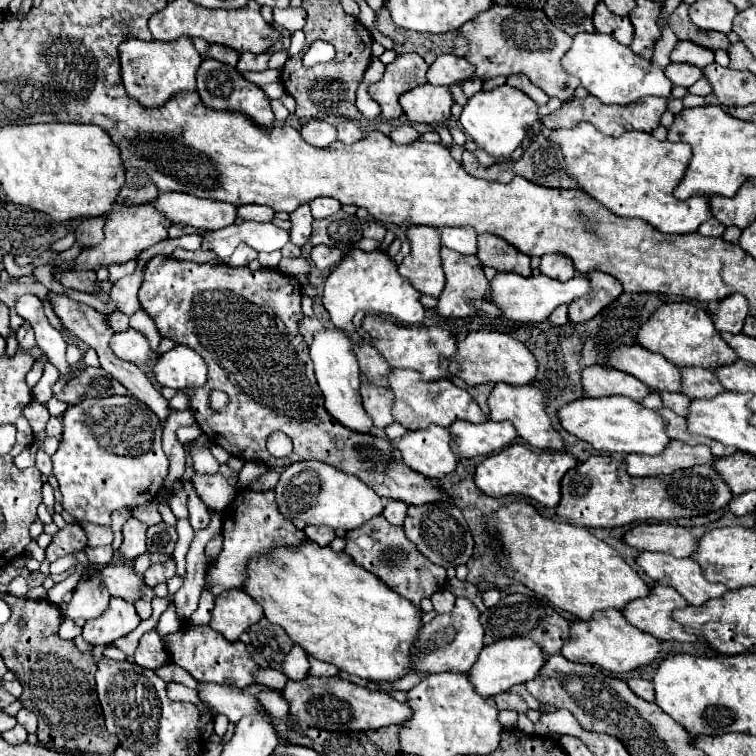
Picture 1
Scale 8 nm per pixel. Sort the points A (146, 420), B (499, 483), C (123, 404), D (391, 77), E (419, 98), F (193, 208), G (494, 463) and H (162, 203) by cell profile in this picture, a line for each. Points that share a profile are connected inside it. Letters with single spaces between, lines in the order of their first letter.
A C
B G
D
E
F H

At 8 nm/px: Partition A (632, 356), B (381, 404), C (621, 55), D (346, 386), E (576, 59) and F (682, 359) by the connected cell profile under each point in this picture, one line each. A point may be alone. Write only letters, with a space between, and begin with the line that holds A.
A
B
C E
D
F

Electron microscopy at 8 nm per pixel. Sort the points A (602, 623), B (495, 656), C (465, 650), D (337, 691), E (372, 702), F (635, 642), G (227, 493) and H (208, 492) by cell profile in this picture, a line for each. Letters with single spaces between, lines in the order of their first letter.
A F
B
C
D E
G H

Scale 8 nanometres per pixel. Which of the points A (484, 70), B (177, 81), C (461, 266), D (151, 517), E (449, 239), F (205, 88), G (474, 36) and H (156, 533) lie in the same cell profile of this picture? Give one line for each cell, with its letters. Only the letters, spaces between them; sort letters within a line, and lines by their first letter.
A G
B
C
D
E
F
H

